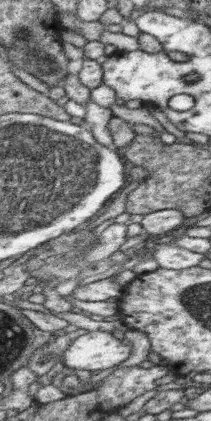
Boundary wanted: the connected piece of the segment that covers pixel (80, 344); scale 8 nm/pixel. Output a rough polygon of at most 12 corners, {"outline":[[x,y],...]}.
{"outline":[[89,331],[65,351],[72,370],[119,365],[132,347],[112,333]]}

